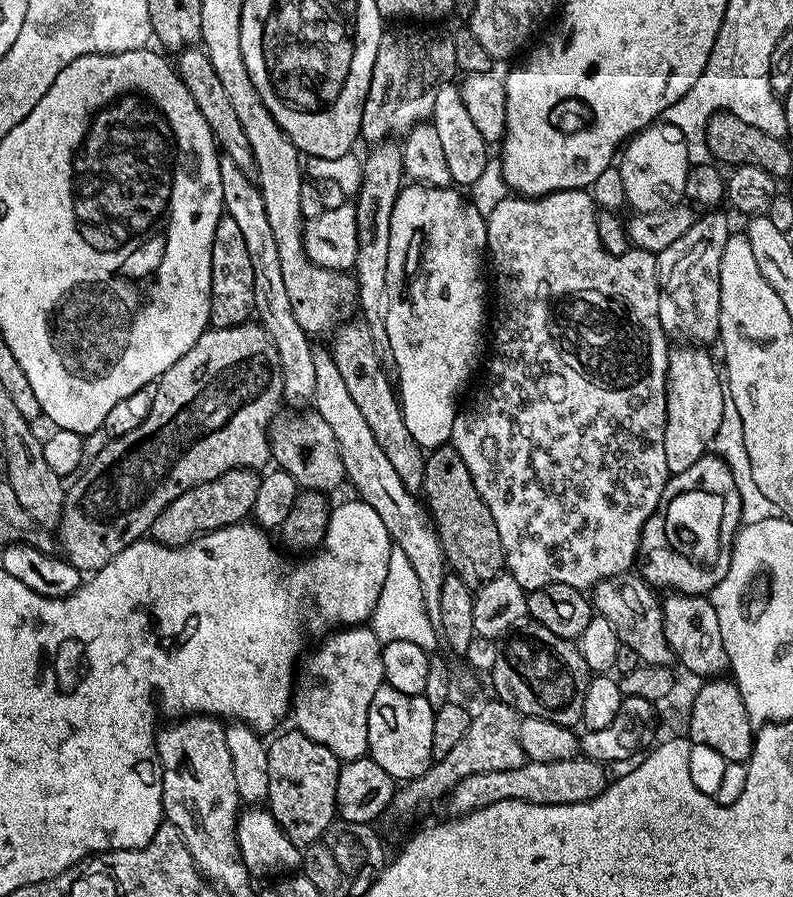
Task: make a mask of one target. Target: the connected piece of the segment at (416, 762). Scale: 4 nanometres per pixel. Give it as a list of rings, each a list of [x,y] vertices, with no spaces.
[[[383,683],[378,686],[378,690],[374,690],[374,698],[370,702],[370,714],[368,715],[368,756],[378,762],[378,766],[382,766],[382,770],[386,770],[386,774],[390,774],[392,779],[397,782],[407,782],[418,778],[422,774],[426,774],[426,770],[434,762],[432,759],[432,743],[434,742],[434,714],[436,709],[430,706],[430,702],[424,696],[415,696],[414,694],[402,694],[402,690],[394,690],[394,686]]]

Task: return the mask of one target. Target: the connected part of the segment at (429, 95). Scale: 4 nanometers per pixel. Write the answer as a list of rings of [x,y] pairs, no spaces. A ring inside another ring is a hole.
[[[432,26],[408,27],[412,28],[385,31],[380,38],[360,123],[360,136],[371,142],[403,138],[415,124],[425,123],[434,110],[434,98],[438,98],[438,90],[453,83],[452,75],[458,72],[454,42],[449,33],[435,32]]]

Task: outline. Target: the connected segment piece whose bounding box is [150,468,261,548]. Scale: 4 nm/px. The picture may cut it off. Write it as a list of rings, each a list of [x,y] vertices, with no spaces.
[[[235,468],[226,470],[224,474],[210,482],[202,482],[186,490],[186,494],[174,498],[174,502],[170,502],[170,506],[166,506],[166,510],[162,510],[158,518],[154,518],[150,529],[151,539],[159,544],[177,548],[189,544],[203,533],[241,523],[251,513],[254,498],[258,498],[260,477],[261,473],[257,469]]]

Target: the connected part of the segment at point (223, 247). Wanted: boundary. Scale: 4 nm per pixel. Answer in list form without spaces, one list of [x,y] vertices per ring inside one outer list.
[[[227,214],[220,217],[218,226],[214,230],[214,246],[210,254],[212,277],[210,286],[210,324],[214,328],[229,328],[239,324],[249,323],[255,313],[254,306],[254,269],[250,267],[250,253],[246,250],[238,222]]]

